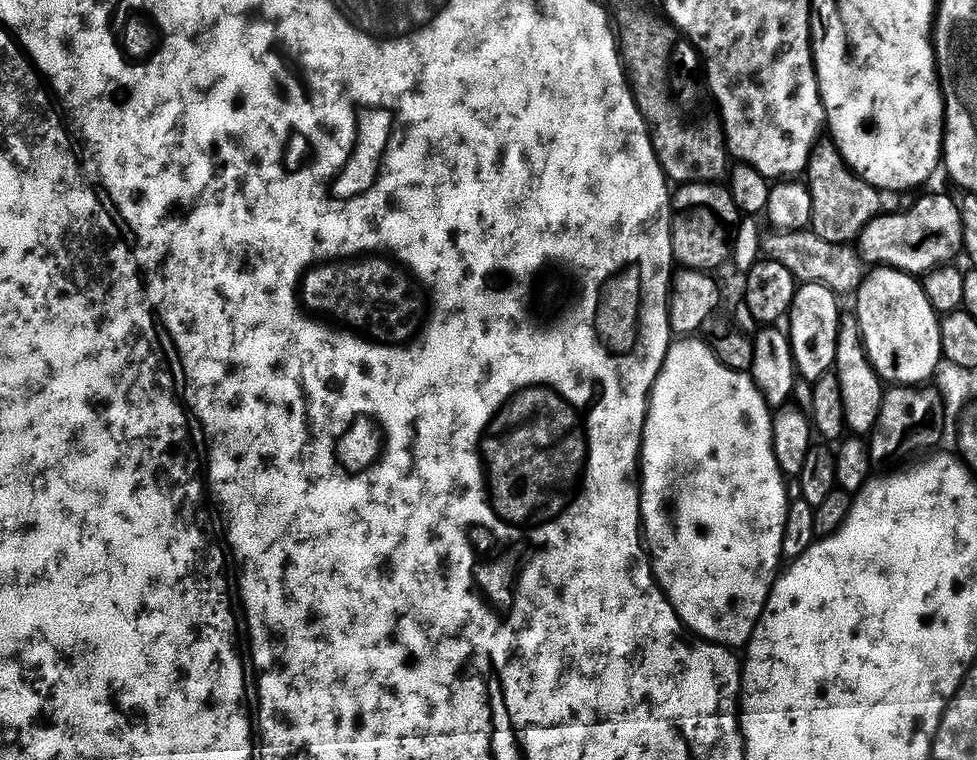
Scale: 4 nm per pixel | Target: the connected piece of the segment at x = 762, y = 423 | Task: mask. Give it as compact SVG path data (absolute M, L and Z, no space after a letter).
M673 339L664 347L663 358L644 397L644 416L640 420L640 436L636 439L636 523L641 526L645 516L648 516L648 529L642 532L642 544L645 549L656 548L656 552L646 552L652 582L677 624L689 637L696 637L696 592L758 592L760 596L769 596L779 579L784 562L790 497L786 488L787 479L778 466L773 450L773 415L768 401L754 390L745 373L733 372L721 365L713 353L707 347L704 349L698 341Z

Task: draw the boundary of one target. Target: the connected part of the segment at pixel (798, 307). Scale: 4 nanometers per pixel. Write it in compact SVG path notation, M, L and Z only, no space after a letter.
M801 283L797 287L786 317L786 335L792 342L792 356L801 381L815 382L835 369L842 315L840 302L841 297L822 284Z

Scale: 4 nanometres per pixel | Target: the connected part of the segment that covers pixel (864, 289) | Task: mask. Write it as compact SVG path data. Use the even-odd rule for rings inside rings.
M880 266L863 277L860 287L854 292L854 297L854 311L860 323L860 333L864 339L864 348L868 352L868 361L880 375L881 381L892 386L927 385L935 377L936 368L945 357L940 333L941 317L930 306L930 298L926 298L923 283L915 275L899 272L896 268Z

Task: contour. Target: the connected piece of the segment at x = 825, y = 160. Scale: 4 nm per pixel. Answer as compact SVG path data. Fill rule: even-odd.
M821 139L814 146L806 173L806 187L813 200L810 231L828 243L851 245L862 229L881 215L879 191L849 168L831 139Z

